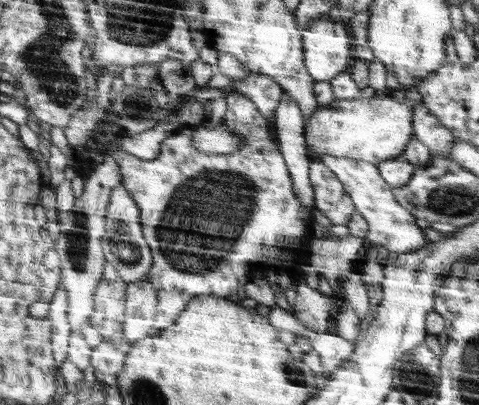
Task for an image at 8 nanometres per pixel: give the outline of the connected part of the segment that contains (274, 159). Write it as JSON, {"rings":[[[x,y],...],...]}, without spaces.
{"rings":[[[237,92],[229,93],[226,97],[228,103],[227,112],[220,123],[230,127],[236,137],[242,137],[244,142],[242,146],[227,154],[226,156],[202,154],[199,150],[196,150],[192,137],[194,137],[193,126],[181,127],[178,131],[175,131],[171,137],[166,137],[161,144],[159,155],[152,160],[144,160],[131,153],[127,153],[124,149],[115,150],[110,145],[107,155],[111,156],[119,165],[122,171],[122,185],[126,187],[128,192],[137,201],[137,205],[140,208],[140,220],[142,225],[142,232],[144,239],[150,248],[150,252],[153,254],[153,264],[148,271],[146,278],[139,280],[138,282],[130,282],[126,288],[125,298],[125,315],[124,315],[124,340],[132,344],[134,341],[143,340],[144,337],[149,337],[155,334],[161,333],[165,328],[171,328],[176,320],[179,319],[179,315],[191,303],[192,299],[197,296],[213,295],[217,297],[227,298],[233,293],[241,293],[243,286],[249,282],[249,275],[253,271],[253,265],[265,265],[267,263],[283,263],[283,255],[281,251],[283,249],[289,249],[289,237],[291,237],[291,243],[295,239],[302,238],[314,238],[313,232],[313,208],[306,208],[305,205],[297,199],[297,193],[294,189],[294,183],[292,176],[286,161],[286,157],[282,153],[280,148],[280,139],[276,134],[276,121],[274,117],[265,117],[264,114],[257,109],[257,105],[251,98],[241,95]]]}

